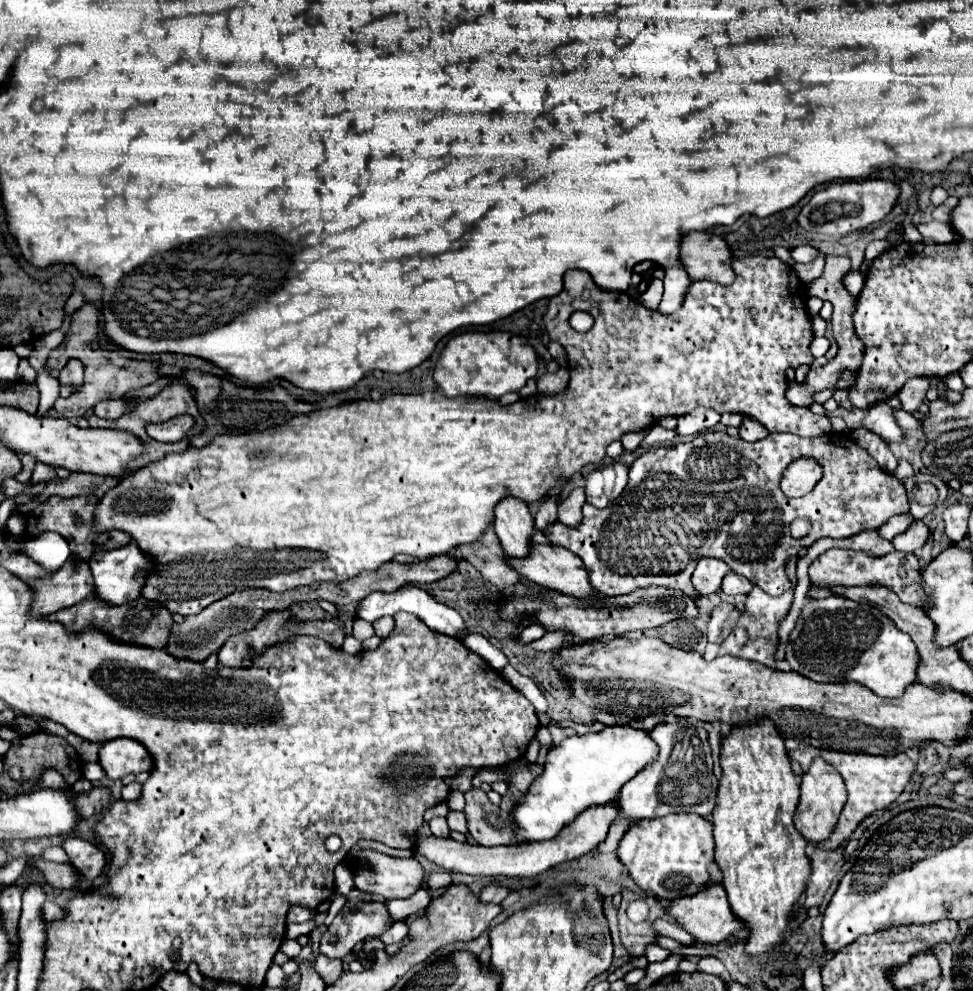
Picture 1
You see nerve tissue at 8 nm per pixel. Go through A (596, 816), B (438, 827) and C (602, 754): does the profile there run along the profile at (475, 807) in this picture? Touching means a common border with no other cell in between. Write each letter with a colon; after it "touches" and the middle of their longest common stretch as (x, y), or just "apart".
A: touches (496, 845)
B: apart
C: touches (513, 828)

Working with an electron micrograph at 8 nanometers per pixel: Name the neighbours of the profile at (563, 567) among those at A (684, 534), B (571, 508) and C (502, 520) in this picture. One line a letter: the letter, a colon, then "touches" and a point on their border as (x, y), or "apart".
A: touches (582, 564)
B: apart
C: touches (519, 557)

